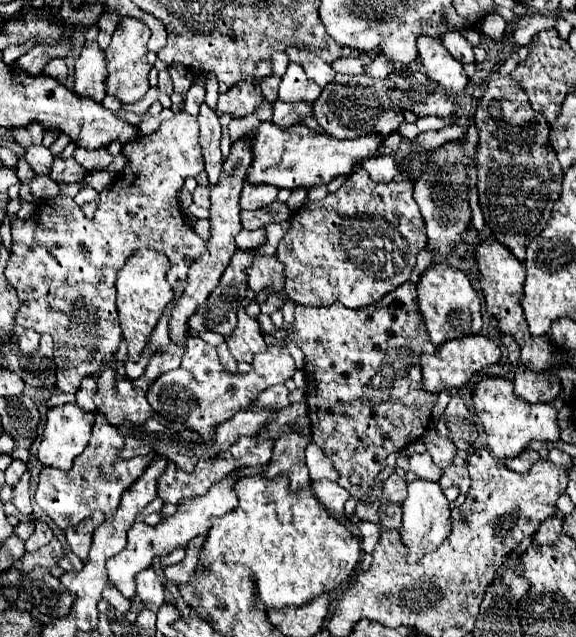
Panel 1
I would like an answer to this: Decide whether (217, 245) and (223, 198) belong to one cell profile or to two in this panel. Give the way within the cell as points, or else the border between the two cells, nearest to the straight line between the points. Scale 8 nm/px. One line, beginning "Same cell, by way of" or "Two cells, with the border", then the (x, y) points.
Same cell, by way of (228, 225)

